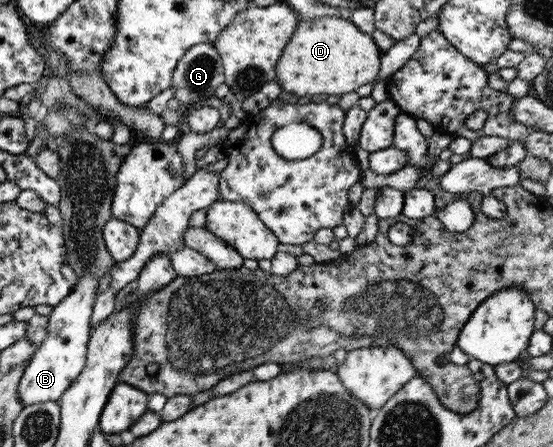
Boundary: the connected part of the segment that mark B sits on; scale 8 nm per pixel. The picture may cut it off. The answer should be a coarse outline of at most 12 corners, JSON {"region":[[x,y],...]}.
{"region":[[80,277],[52,308],[18,383],[24,405],[58,402],[84,369],[97,300]]}

